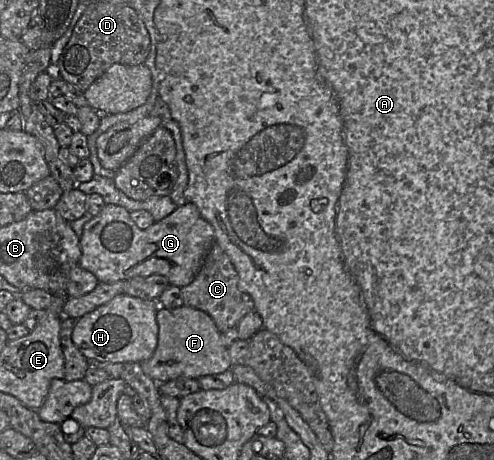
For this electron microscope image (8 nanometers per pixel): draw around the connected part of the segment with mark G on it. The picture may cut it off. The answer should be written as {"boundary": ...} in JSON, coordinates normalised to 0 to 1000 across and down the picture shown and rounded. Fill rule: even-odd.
{"boundary":[[[389,439],[360,448],[344,467],[312,483],[298,498],[283,498],[265,476],[263,461],[255,452],[233,443],[213,443],[202,463],[170,489],[162,515],[160,578],[190,596],[200,613],[229,615],[271,602],[324,596],[334,600],[344,617],[368,626],[393,609],[433,528],[433,493],[409,472],[401,450]]]}

